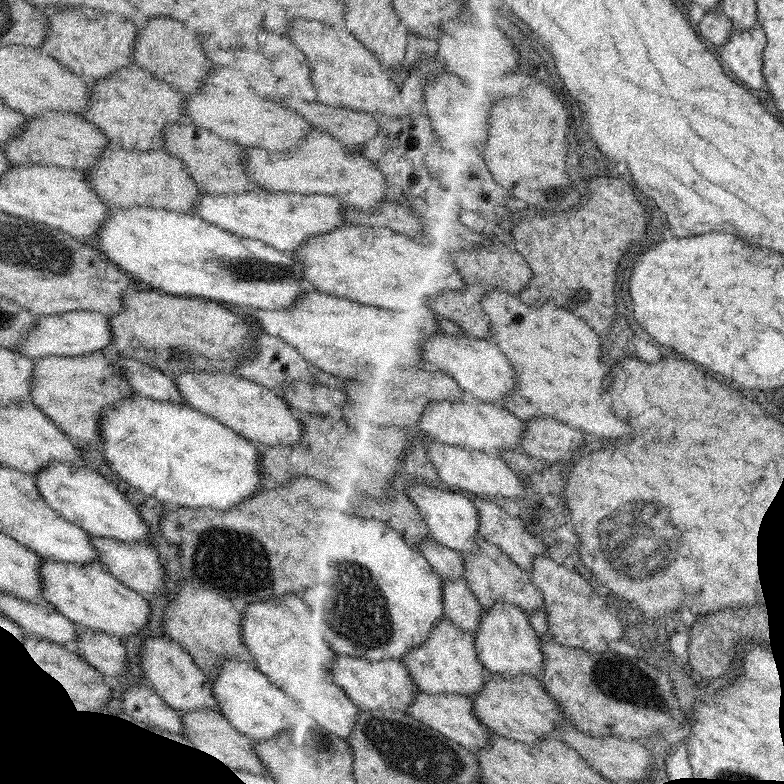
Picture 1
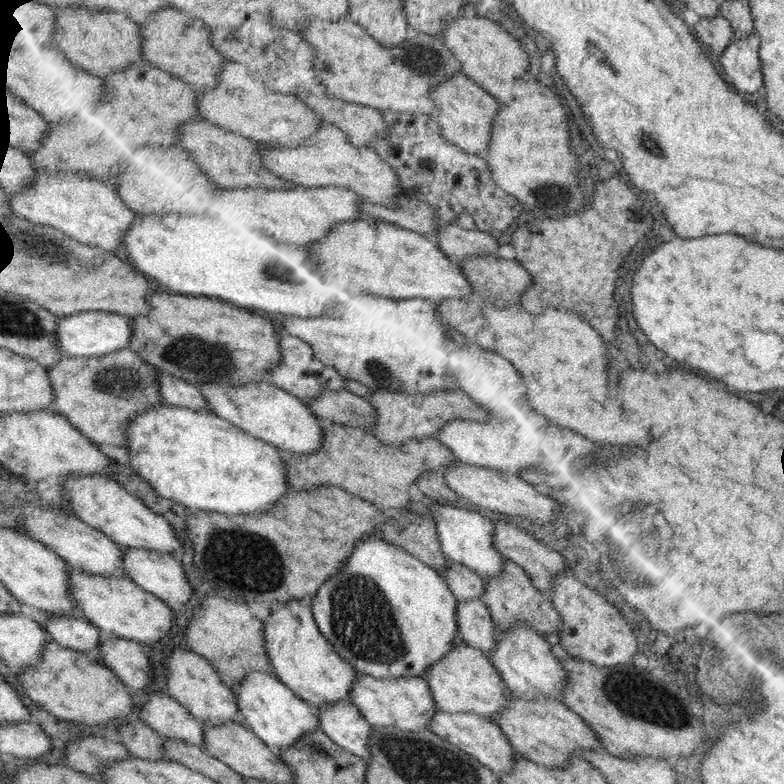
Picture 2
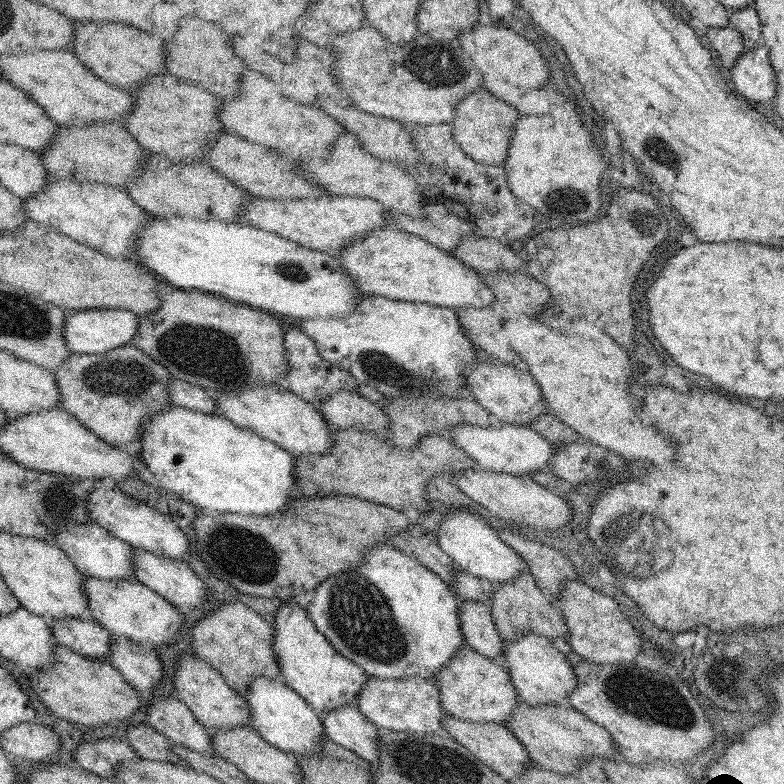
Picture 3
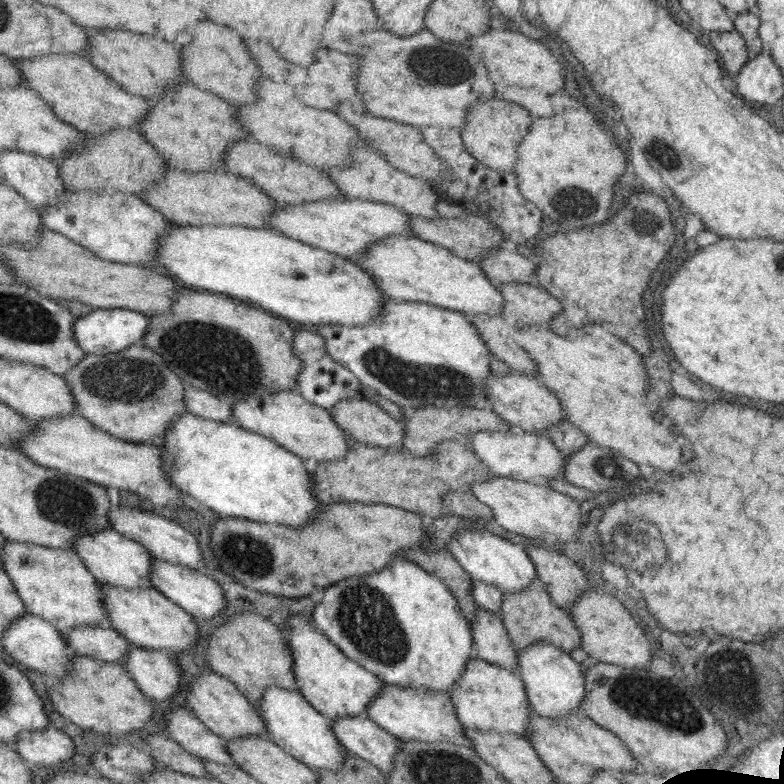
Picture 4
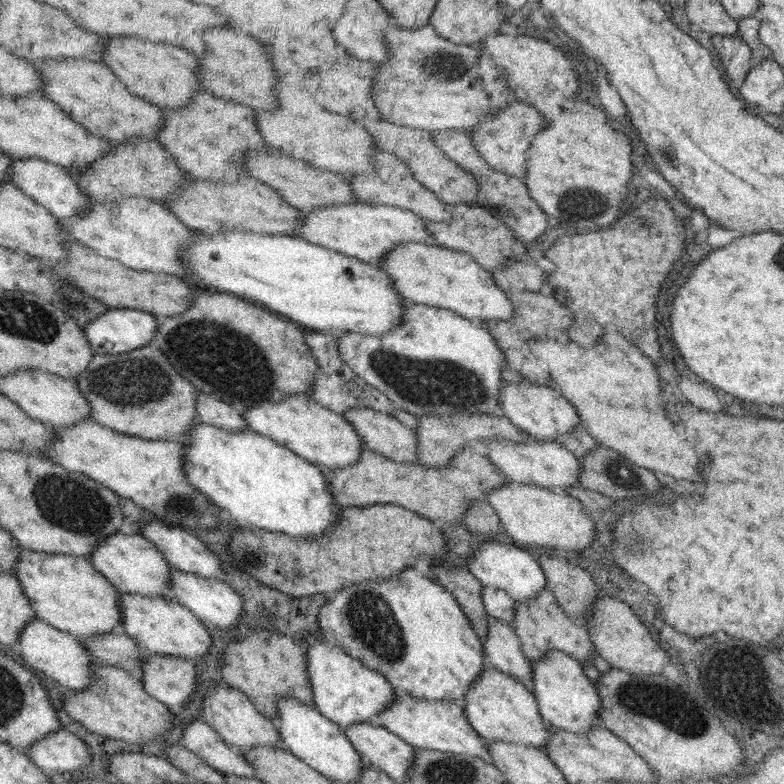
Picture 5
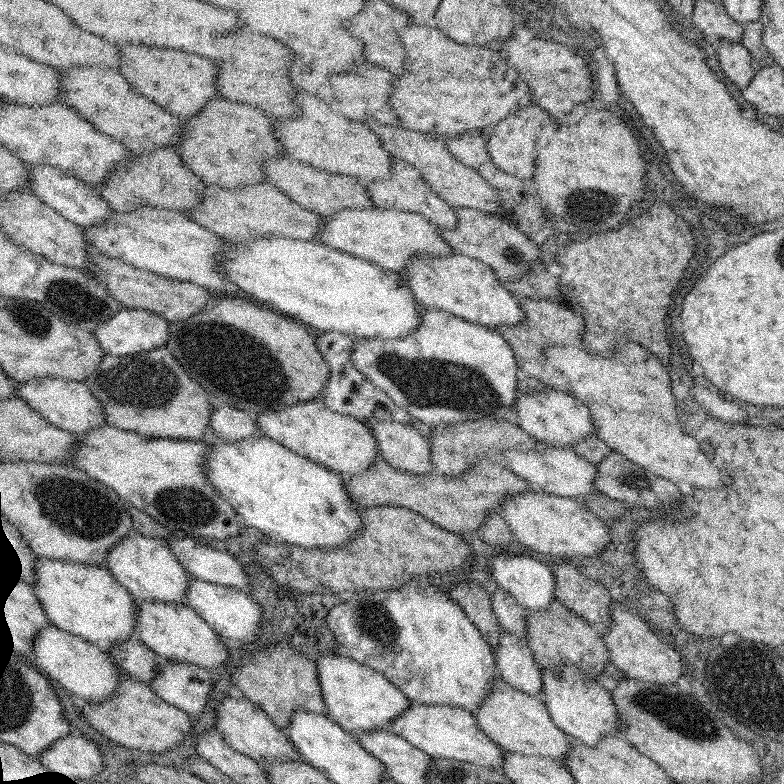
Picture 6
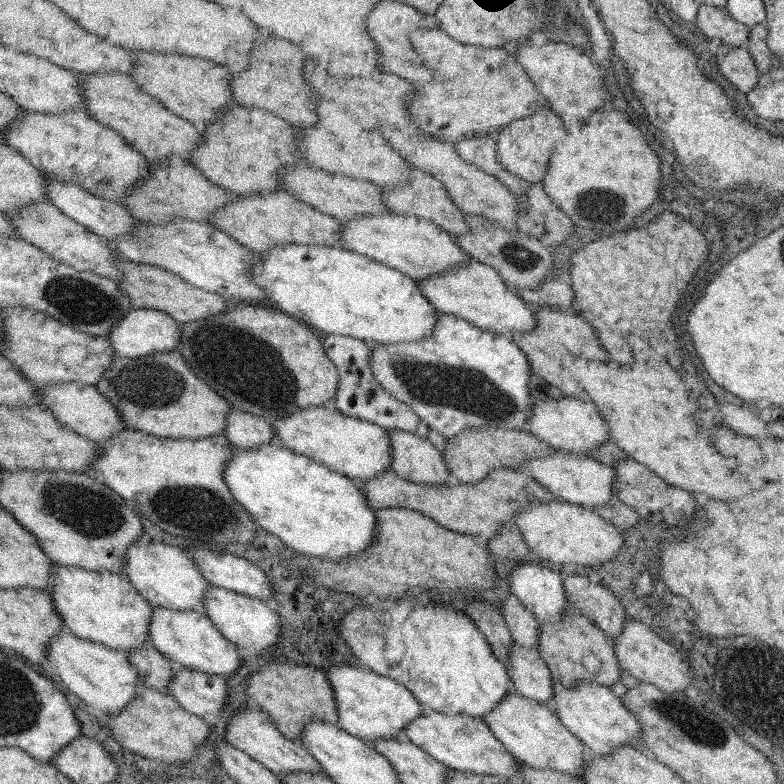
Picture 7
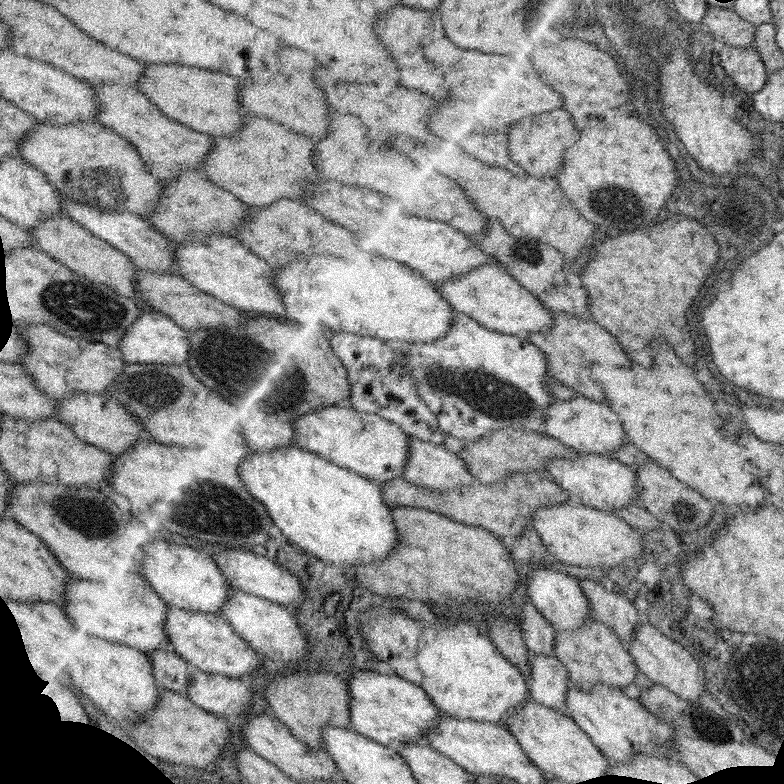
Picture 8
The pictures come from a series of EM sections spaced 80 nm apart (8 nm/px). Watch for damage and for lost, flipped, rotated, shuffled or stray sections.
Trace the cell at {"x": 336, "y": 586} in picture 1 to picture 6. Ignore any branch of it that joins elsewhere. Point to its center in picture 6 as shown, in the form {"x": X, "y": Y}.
{"x": 421, "y": 640}

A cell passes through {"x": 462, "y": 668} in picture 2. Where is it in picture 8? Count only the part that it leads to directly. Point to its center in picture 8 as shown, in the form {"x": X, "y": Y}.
{"x": 554, "y": 743}

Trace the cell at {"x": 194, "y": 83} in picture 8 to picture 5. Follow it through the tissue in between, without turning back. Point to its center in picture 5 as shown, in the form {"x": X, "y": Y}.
{"x": 165, "y": 75}

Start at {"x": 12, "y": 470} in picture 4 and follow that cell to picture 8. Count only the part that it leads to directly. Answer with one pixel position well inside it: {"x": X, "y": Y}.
{"x": 89, "y": 538}

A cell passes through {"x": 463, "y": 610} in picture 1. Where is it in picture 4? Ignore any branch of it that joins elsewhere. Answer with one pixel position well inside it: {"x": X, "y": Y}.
{"x": 492, "y": 644}

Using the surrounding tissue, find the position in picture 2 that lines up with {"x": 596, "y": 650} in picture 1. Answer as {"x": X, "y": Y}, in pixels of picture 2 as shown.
{"x": 601, "y": 660}

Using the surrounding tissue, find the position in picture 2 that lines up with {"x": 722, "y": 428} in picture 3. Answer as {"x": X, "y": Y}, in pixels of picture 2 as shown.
{"x": 716, "y": 423}

